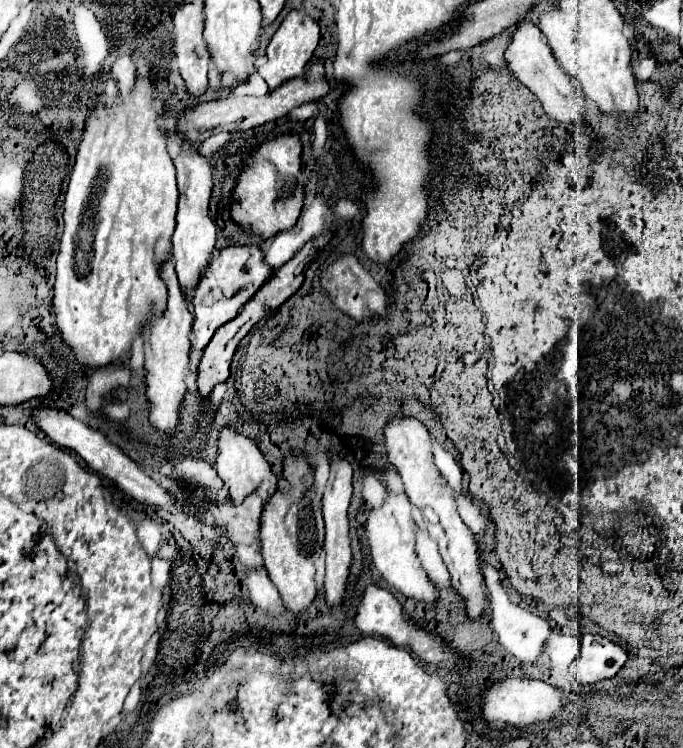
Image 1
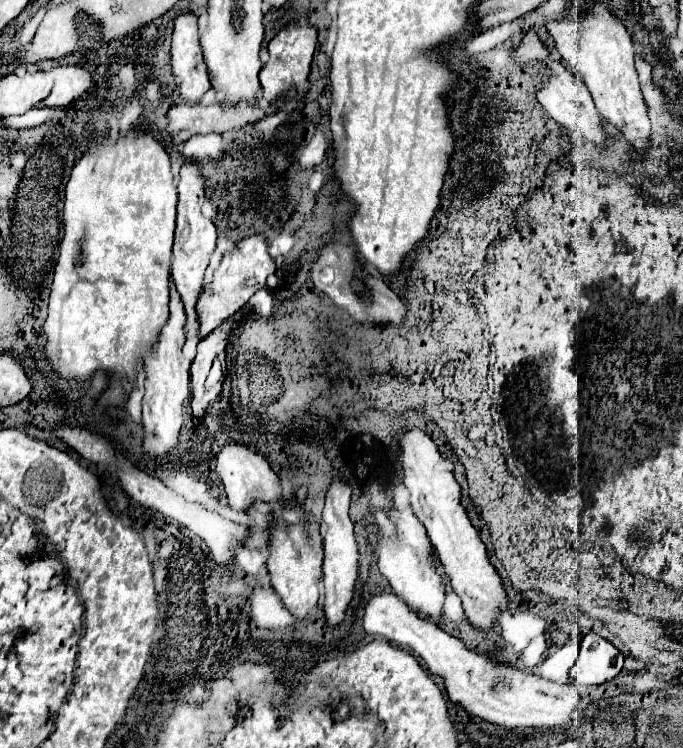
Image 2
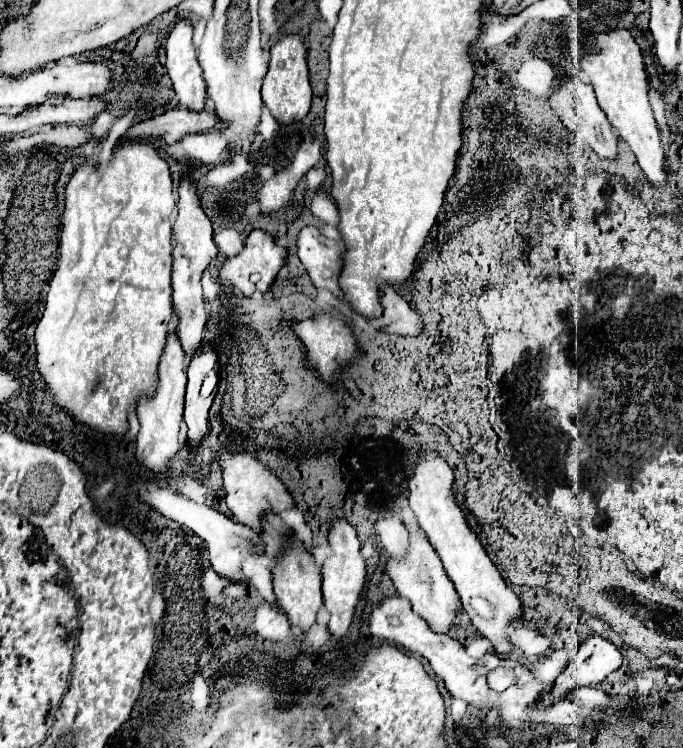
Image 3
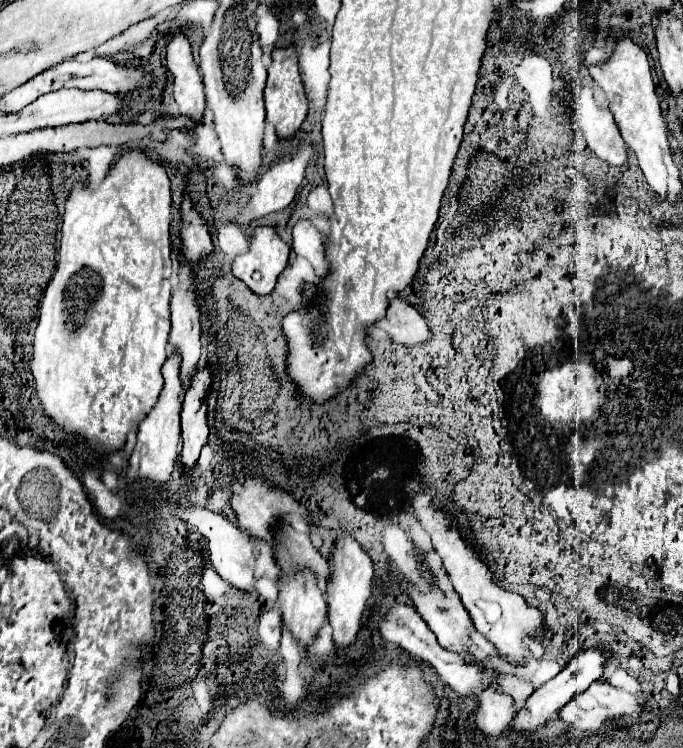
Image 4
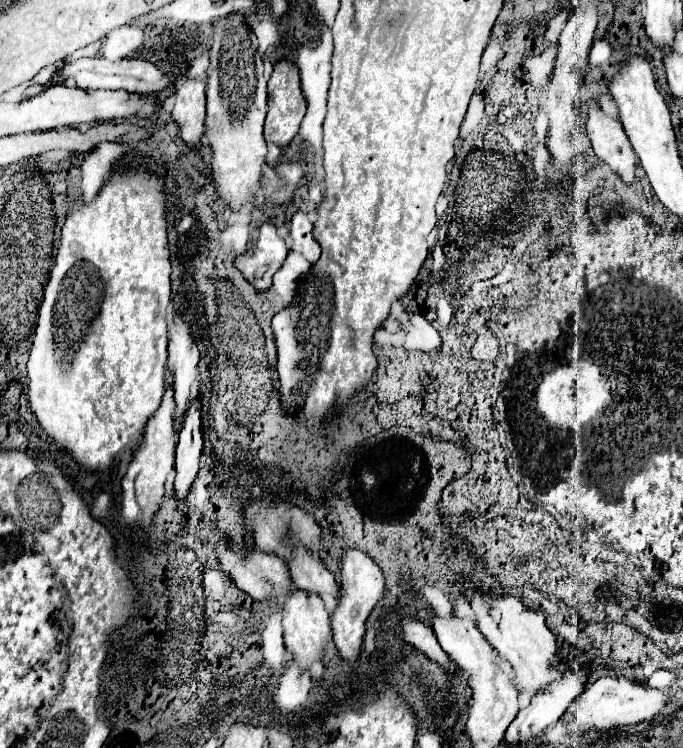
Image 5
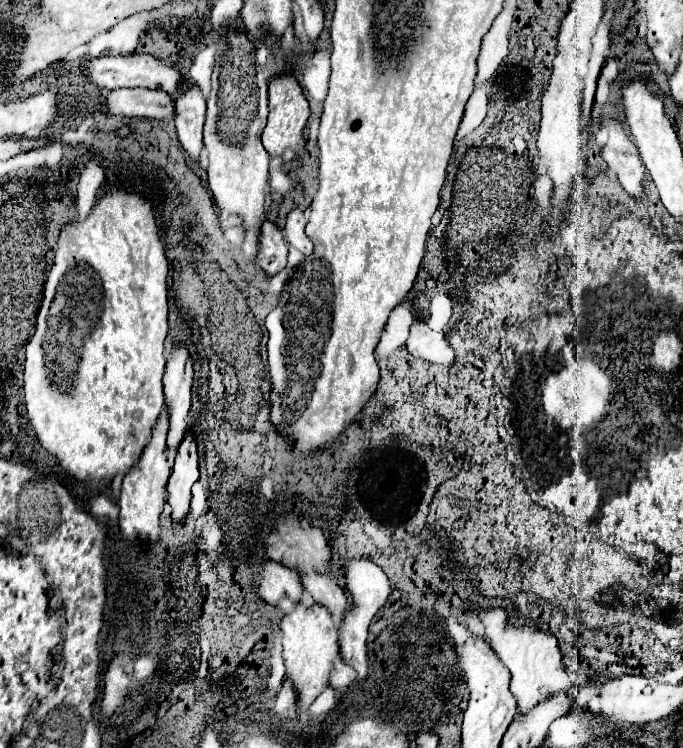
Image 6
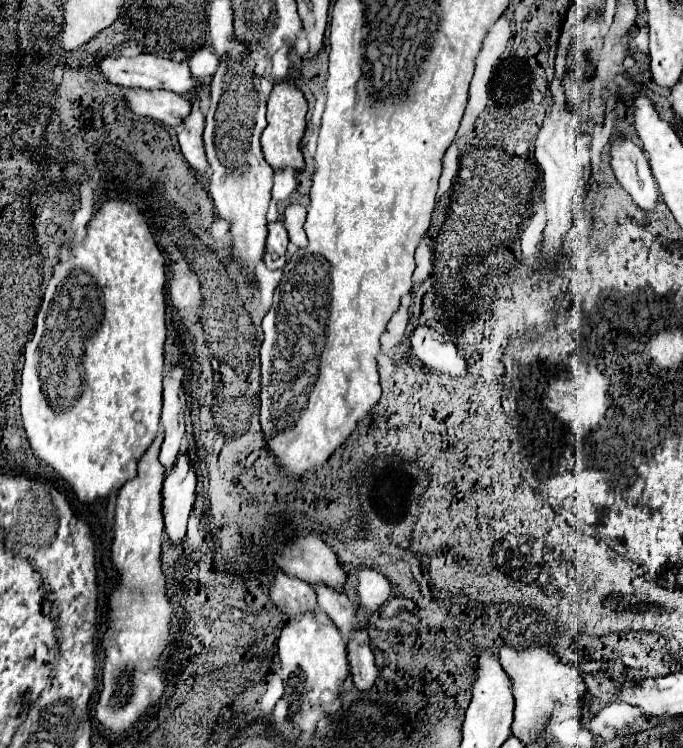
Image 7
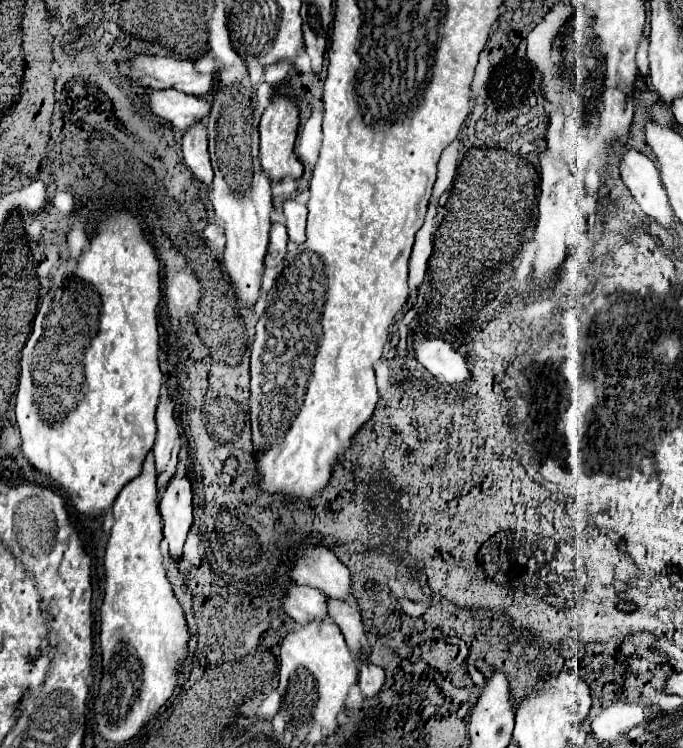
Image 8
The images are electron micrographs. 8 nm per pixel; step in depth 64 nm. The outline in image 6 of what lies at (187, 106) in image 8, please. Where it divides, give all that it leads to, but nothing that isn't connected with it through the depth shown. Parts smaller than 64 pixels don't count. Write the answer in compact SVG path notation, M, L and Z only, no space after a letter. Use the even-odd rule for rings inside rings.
M132 88L132 90L112 90L106 96L106 108L112 116L134 116L134 118L156 118L174 120L176 100L164 90Z

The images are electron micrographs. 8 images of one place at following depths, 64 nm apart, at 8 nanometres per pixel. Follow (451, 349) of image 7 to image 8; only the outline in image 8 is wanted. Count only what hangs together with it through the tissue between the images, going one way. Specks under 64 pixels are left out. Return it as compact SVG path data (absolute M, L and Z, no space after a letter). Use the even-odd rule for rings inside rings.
M416 336L414 340L418 362L438 380L450 386L464 386L470 382L472 374L466 360L444 340Z

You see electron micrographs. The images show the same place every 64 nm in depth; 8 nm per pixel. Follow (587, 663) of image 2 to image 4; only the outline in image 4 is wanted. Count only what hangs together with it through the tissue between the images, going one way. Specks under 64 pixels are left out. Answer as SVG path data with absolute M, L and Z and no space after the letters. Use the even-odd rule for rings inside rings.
M602 648L586 650L580 656L576 656L558 676L554 676L552 680L548 680L540 688L536 688L536 692L528 698L528 704L516 714L512 730L514 732L536 732L538 728L546 726L550 720L554 720L558 716L558 712L564 708L564 704L568 704L578 692L586 690L594 680L598 680L602 676L602 668L604 668L606 660L608 660L608 654Z

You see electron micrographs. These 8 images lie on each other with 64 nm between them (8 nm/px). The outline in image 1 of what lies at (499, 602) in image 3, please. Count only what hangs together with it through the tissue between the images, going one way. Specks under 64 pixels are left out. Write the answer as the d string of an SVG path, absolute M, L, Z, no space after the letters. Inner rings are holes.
M414 418L392 420L384 428L384 436L386 436L388 458L398 468L410 502L420 508L430 538L436 540L436 544L440 548L440 556L452 576L452 586L456 588L458 594L462 594L468 616L472 620L480 620L486 612L486 606L490 604L486 582L484 582L484 572L482 572L480 546L476 542L474 532L464 524L464 520L458 514L454 488L448 484L448 480L440 474L440 470L434 464L432 440L430 440L426 426L422 426Z

